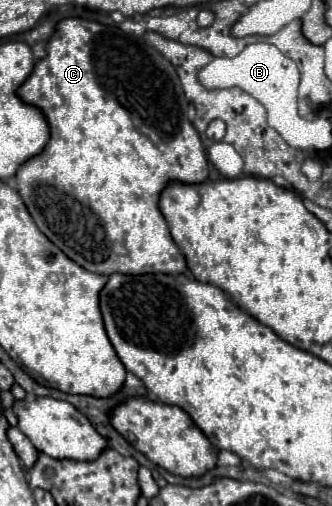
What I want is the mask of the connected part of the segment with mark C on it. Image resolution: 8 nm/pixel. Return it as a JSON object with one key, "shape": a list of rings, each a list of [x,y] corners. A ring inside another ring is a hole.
{"shape":[[[82,18],[62,20],[46,50],[48,56],[36,62],[34,72],[18,90],[24,102],[44,110],[50,124],[50,142],[44,152],[16,172],[18,194],[36,226],[70,260],[94,274],[184,274],[186,258],[170,236],[158,200],[170,182],[206,182],[208,160],[186,116],[188,100],[174,66],[136,36]]]}

